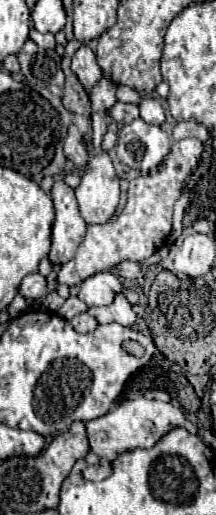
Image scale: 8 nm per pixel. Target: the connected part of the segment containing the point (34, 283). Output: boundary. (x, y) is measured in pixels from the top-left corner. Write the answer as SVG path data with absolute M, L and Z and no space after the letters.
M39 272L35 274L27 274L21 282L21 288L19 288L19 294L25 296L27 300L37 300L41 298L43 294L47 292L47 280L45 276L41 276Z

